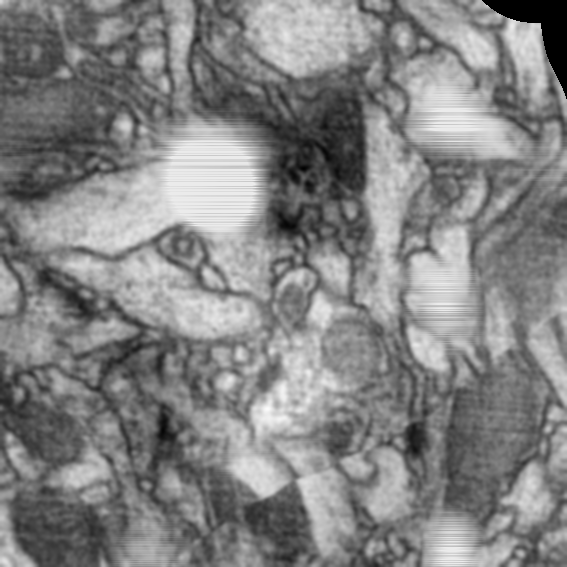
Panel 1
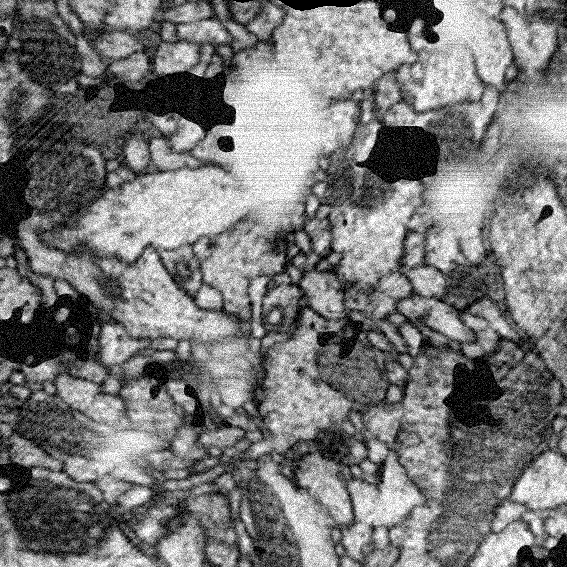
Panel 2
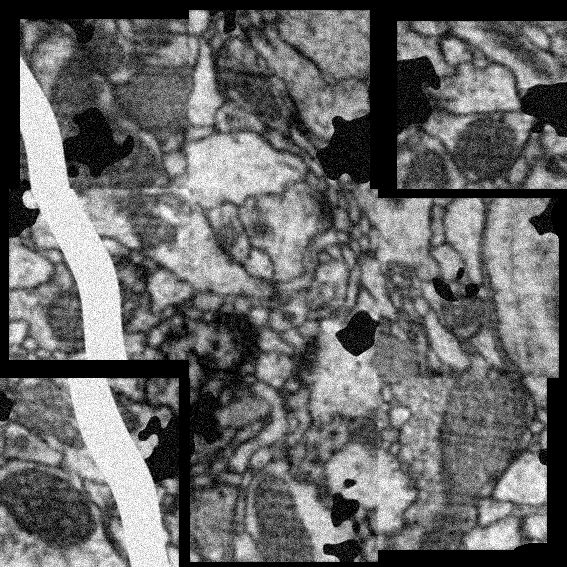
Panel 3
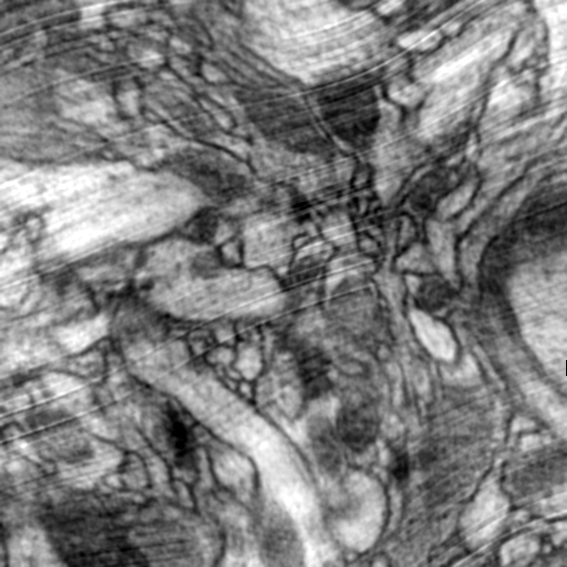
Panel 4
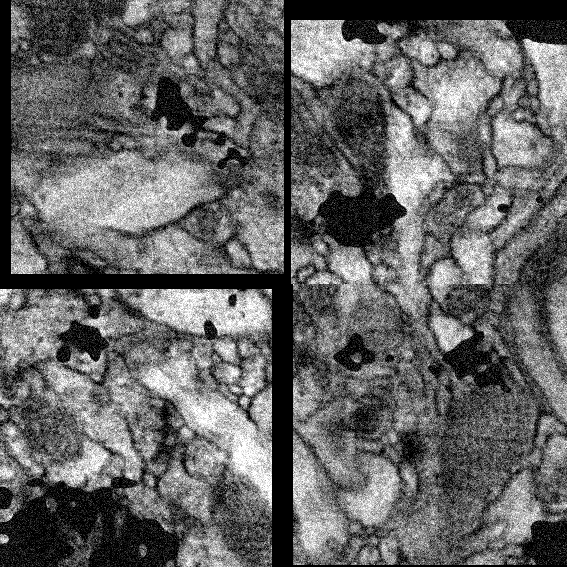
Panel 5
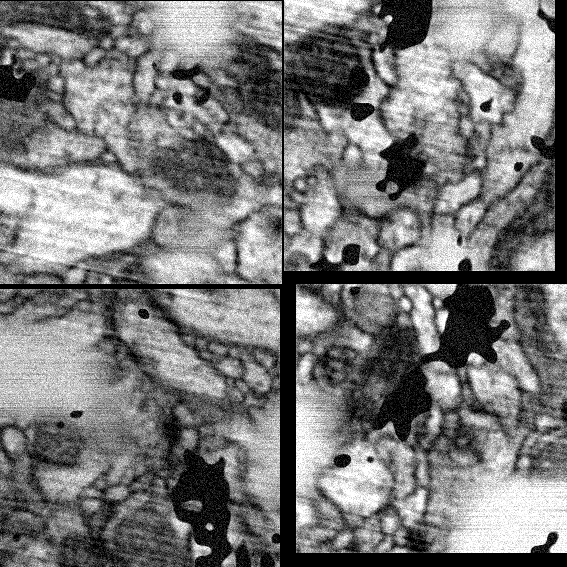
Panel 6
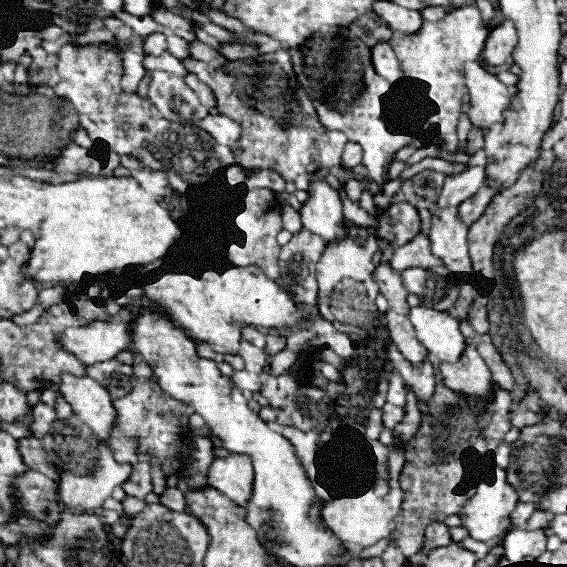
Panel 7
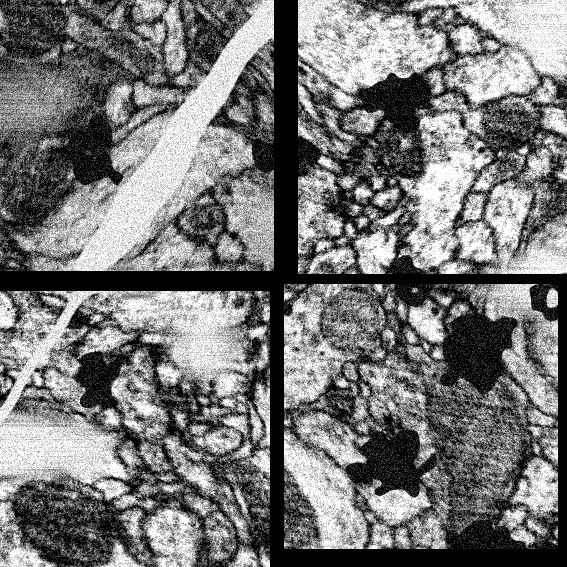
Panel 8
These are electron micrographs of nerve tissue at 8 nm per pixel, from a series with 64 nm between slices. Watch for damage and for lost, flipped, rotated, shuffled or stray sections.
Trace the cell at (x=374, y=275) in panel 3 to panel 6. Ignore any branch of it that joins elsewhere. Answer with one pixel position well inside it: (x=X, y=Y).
(x=320, y=209)

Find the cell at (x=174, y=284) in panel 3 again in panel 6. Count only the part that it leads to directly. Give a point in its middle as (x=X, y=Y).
(x=83, y=327)

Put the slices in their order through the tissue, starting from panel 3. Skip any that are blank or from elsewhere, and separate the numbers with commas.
3, 2, 8, 1, 5, 4, 7, 6

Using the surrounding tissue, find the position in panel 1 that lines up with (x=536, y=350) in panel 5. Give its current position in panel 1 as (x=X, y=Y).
(x=543, y=340)

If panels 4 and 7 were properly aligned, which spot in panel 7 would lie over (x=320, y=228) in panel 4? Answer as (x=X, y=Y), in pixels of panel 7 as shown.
(x=304, y=222)

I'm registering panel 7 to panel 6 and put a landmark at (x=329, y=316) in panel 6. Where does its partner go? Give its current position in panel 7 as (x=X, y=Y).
(x=304, y=314)

